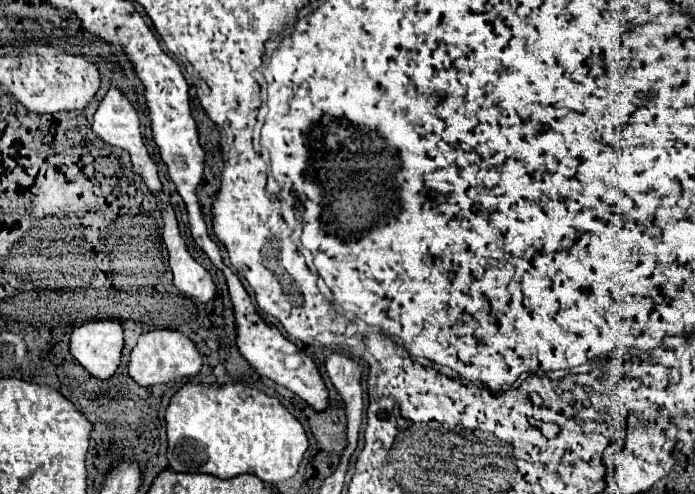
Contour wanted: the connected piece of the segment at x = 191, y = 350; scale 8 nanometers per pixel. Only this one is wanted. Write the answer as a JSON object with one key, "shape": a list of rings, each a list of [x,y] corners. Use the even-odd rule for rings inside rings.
{"shape":[[[151,329],[143,333],[137,341],[137,345],[131,351],[129,359],[129,375],[133,377],[135,383],[149,387],[149,385],[161,385],[169,383],[173,379],[183,379],[183,377],[193,377],[201,369],[201,355],[195,347],[195,343],[185,337],[179,331],[173,329]]]}

